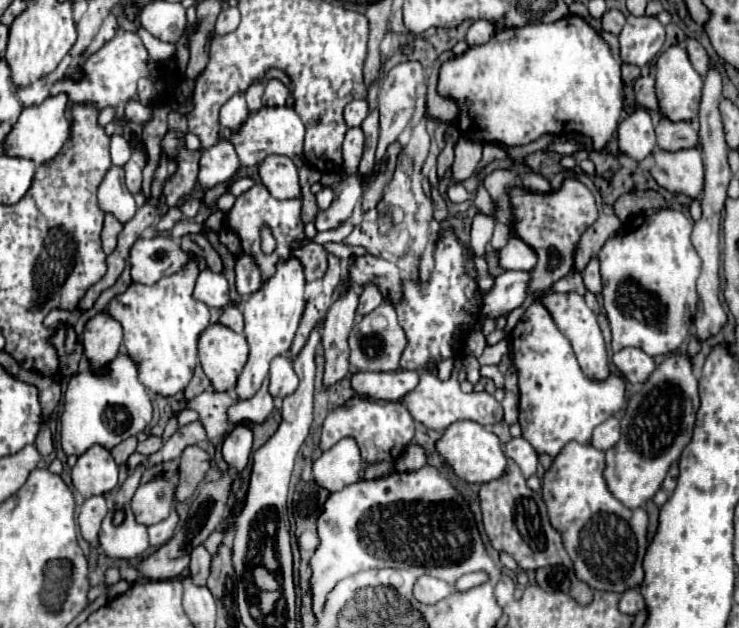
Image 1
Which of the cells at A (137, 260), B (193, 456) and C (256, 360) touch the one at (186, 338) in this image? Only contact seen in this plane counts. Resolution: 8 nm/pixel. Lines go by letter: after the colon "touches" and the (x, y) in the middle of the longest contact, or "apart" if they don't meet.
A: touches (162, 277)
B: apart
C: apart

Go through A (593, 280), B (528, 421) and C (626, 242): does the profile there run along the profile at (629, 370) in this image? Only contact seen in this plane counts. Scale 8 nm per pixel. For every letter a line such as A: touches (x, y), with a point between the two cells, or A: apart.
A: apart
B: touches (622, 376)
C: touches (640, 349)

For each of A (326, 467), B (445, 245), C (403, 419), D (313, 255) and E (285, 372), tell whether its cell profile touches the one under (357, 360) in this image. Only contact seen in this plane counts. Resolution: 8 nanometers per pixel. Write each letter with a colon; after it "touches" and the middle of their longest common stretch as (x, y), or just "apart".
A: apart
B: touches (404, 333)
C: apart
D: apart
E: apart

